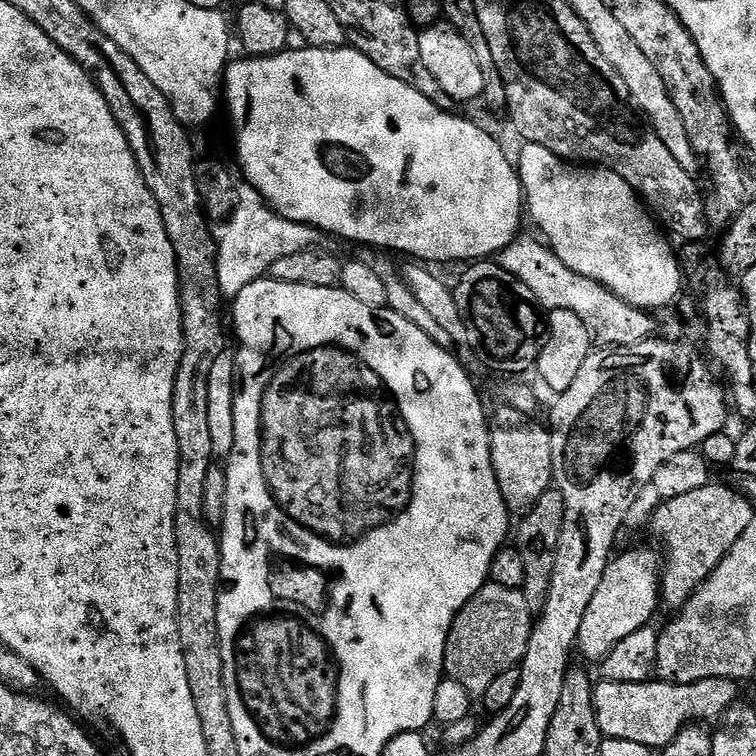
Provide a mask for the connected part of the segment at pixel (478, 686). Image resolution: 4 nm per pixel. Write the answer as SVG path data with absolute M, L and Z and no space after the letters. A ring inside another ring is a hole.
M491 582L485 584L462 606L450 626L444 651L444 676L462 682L473 698L483 698L498 674L520 667L526 646L530 646L533 623L534 614L526 606L523 591Z

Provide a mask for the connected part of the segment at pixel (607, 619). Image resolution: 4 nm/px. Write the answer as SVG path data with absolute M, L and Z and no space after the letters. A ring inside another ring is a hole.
M636 548L633 552L624 552L608 561L606 570L602 574L602 583L599 584L594 598L590 598L590 606L586 606L586 614L582 614L582 626L578 630L576 648L588 660L602 662L622 642L622 638L630 638L634 630L642 630L653 623L652 615L662 604L660 595L660 581L662 579L662 556L659 551L651 552L648 548Z

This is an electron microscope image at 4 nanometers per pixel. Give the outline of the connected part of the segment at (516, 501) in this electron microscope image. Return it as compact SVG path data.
M503 406L496 413L491 413L488 426L490 454L494 474L498 478L498 490L506 502L509 513L523 514L529 512L553 487L552 479L552 434L531 415L511 406Z

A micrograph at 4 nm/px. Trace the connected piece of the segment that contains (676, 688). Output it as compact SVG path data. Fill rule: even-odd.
M649 678L642 682L614 682L601 679L593 687L594 718L598 718L598 730L601 737L622 742L638 742L638 746L646 746L653 750L663 750L687 724L699 722L704 726L712 726L715 720L723 721L728 711L737 703L741 685L726 678L706 678L695 680L693 684L673 684L670 680Z

